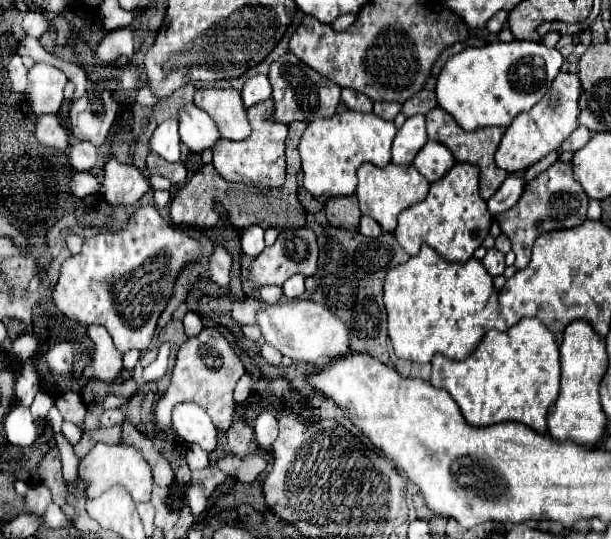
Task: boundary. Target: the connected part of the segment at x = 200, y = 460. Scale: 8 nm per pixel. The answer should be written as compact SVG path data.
M189 446L187 448L187 464L191 470L199 470L199 468L207 468L209 466L209 454L205 450L201 450L199 446Z

